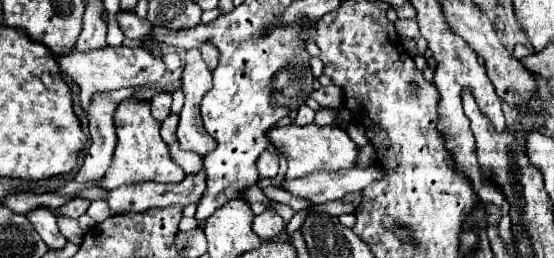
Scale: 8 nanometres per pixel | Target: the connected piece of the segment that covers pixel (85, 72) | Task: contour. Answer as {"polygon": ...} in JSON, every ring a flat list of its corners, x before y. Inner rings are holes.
{"polygon":[[105,47,105,49,93,49,93,51,71,51,67,53,67,57,57,57,57,65,61,69,61,73,65,73,67,77,71,77,81,93,79,93,81,109,87,118,89,102,95,93,105,93,105,91,115,91,121,87,143,87,149,83,157,83,163,73,165,73,165,65,161,59,153,57,144,47]]}

